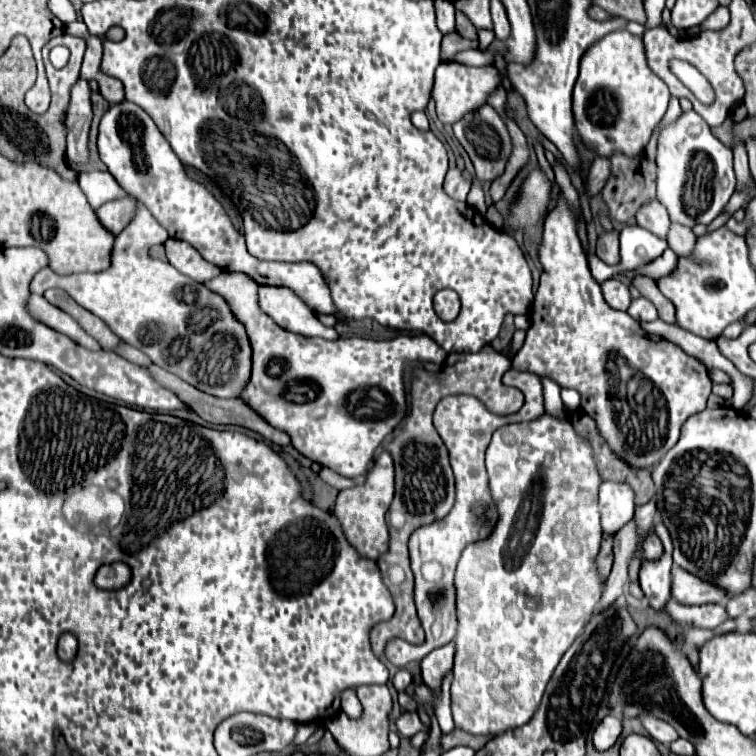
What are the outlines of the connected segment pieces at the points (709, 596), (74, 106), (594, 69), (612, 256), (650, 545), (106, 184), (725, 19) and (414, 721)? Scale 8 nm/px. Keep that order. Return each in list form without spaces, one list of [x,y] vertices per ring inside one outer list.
[[[673,566],[671,582],[671,596],[681,604],[721,604],[729,598],[723,590],[717,590],[713,584],[693,578],[693,574],[681,570],[679,566]]]
[[[79,78],[71,88],[71,102],[65,114],[67,128],[67,160],[79,174],[89,162],[89,126],[91,126],[91,90],[87,80]]]
[[[627,30],[611,32],[589,48],[579,66],[573,88],[573,120],[579,142],[601,158],[621,152],[629,158],[639,156],[647,146],[653,128],[661,122],[671,94],[661,78],[649,70],[645,46],[639,36]]]
[[[617,230],[599,234],[599,238],[597,238],[597,256],[609,266],[619,264],[619,232]]]
[[[649,534],[649,536],[645,538],[645,542],[643,542],[643,554],[645,554],[645,558],[647,558],[647,560],[659,558],[659,556],[661,556],[661,550],[663,550],[661,540],[659,540],[655,534]]]
[[[85,172],[79,176],[79,186],[89,204],[103,204],[127,196],[109,172]]]
[[[717,8],[715,12],[711,12],[701,24],[699,24],[699,28],[701,30],[721,30],[721,28],[725,28],[729,24],[729,10],[727,8]]]
[[[403,712],[403,714],[395,720],[395,724],[397,724],[397,730],[399,730],[403,736],[407,736],[407,738],[413,738],[417,732],[429,732],[429,726],[425,726],[425,724],[419,720],[417,712]]]

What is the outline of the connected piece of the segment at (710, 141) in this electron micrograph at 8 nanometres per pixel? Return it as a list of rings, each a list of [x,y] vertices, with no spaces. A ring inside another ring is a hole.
[[[693,110],[681,112],[681,116],[675,122],[661,126],[661,130],[657,134],[655,164],[657,164],[657,200],[661,200],[661,204],[667,208],[669,218],[673,222],[681,222],[683,226],[689,226],[689,228],[693,228],[695,224],[709,224],[715,216],[719,216],[723,206],[727,204],[727,200],[731,198],[731,194],[735,190],[731,148],[721,144],[711,134],[711,128],[703,122],[703,118],[697,116]],[[699,152],[705,156],[707,162],[713,164],[711,176],[705,178],[707,182],[701,182],[701,176],[699,176],[699,180],[695,180],[693,174],[697,174],[697,172],[691,170],[691,160]],[[695,182],[699,184],[699,194],[689,196],[687,190],[693,188]],[[701,186],[707,186],[707,188],[701,188]]]

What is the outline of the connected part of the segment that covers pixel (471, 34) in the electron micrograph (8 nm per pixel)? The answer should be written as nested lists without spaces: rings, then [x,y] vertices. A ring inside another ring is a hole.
[[[457,10],[455,16],[457,16],[457,32],[467,40],[477,40],[477,28],[471,24],[471,20],[461,10]]]

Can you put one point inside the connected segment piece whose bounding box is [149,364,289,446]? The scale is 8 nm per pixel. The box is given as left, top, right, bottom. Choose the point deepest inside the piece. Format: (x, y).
(213, 410)

